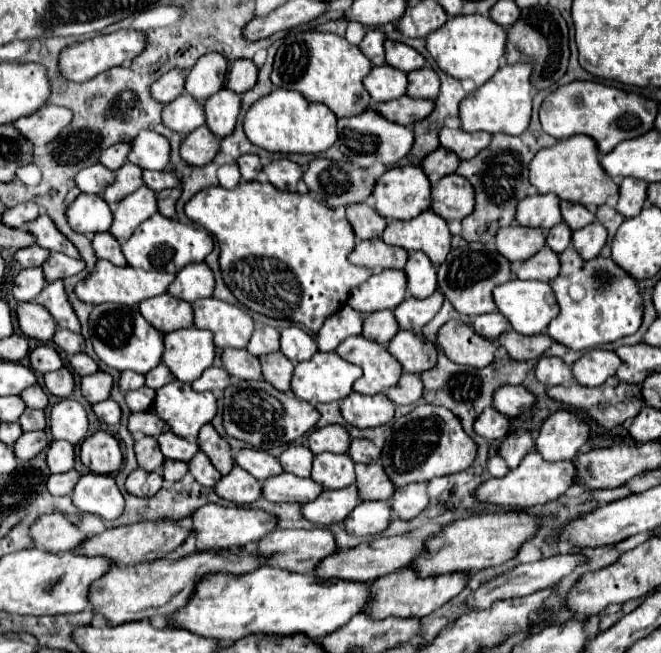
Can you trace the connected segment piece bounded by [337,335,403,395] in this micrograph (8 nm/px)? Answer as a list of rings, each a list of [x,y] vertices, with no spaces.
[[[363,335],[347,337],[339,347],[337,353],[363,369],[361,379],[355,381],[353,391],[363,395],[375,395],[381,391],[387,391],[395,381],[399,381],[403,367],[399,361],[389,355],[389,349],[381,343],[375,343],[371,339],[365,339]]]

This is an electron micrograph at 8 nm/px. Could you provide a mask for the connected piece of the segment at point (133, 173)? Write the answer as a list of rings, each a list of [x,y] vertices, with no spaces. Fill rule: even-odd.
[[[125,163],[121,169],[115,171],[115,183],[109,185],[105,191],[103,191],[103,199],[115,207],[123,197],[127,197],[129,193],[135,193],[135,189],[139,189],[143,185],[143,179],[141,179],[141,171],[137,165],[131,165],[131,163]]]

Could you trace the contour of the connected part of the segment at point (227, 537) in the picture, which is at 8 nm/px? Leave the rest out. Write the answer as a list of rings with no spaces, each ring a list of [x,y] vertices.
[[[205,505],[193,513],[193,535],[197,537],[197,549],[229,549],[243,547],[251,541],[263,539],[267,533],[275,529],[275,515],[265,513],[263,509],[253,507],[221,507],[221,505]]]

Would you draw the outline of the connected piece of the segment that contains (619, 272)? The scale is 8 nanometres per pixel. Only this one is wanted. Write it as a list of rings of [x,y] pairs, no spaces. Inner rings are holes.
[[[567,247],[559,257],[561,273],[551,281],[551,287],[561,313],[547,327],[547,335],[551,339],[569,349],[585,351],[597,345],[613,343],[625,335],[633,335],[639,329],[643,321],[643,297],[639,293],[637,281],[625,269],[619,269],[619,265],[615,265],[615,261],[609,257],[595,257],[589,261],[579,259],[575,247]],[[573,283],[585,289],[585,297],[581,301],[573,301],[569,297],[569,287]]]

